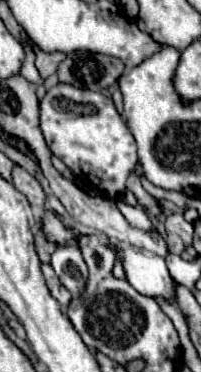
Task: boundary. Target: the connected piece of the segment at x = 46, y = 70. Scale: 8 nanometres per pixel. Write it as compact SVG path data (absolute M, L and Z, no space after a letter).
M37 50L37 56L35 56L35 66L37 66L37 70L39 70L41 78L45 80L45 78L49 78L51 74L55 74L55 70L57 70L57 66L59 66L59 62L61 62L63 58L65 58L65 56L63 56L61 52L45 54L45 52Z

